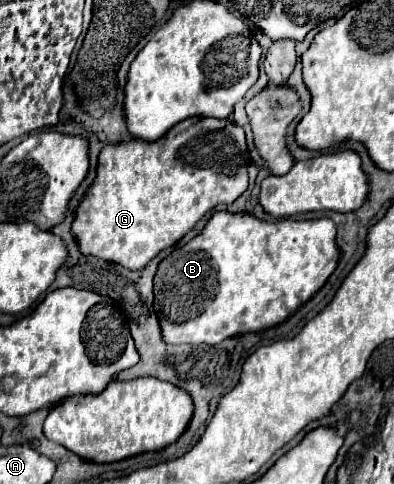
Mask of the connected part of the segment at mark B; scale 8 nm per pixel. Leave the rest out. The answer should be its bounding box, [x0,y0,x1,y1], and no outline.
[153,212,339,344]

